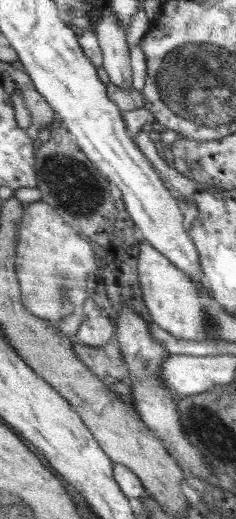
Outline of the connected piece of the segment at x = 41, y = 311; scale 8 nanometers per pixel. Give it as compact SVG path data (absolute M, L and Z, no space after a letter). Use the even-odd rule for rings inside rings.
M44 201L27 203L18 224L17 276L21 303L30 313L46 321L58 321L80 310L96 286L96 258L90 241L73 230Z

